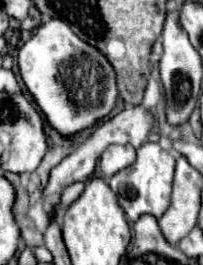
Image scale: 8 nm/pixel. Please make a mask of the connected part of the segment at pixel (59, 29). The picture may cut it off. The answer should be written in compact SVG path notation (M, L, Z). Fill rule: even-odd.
M55 18L55 20L41 24L39 28L35 28L33 36L21 46L17 64L19 64L21 78L27 86L27 90L33 94L37 106L47 116L49 124L55 130L59 130L63 136L71 136L71 134L77 134L83 128L93 126L99 118L107 116L117 102L115 72L113 72L111 64L107 62L107 58L97 48L89 46L79 36L75 36L73 30L63 20Z

